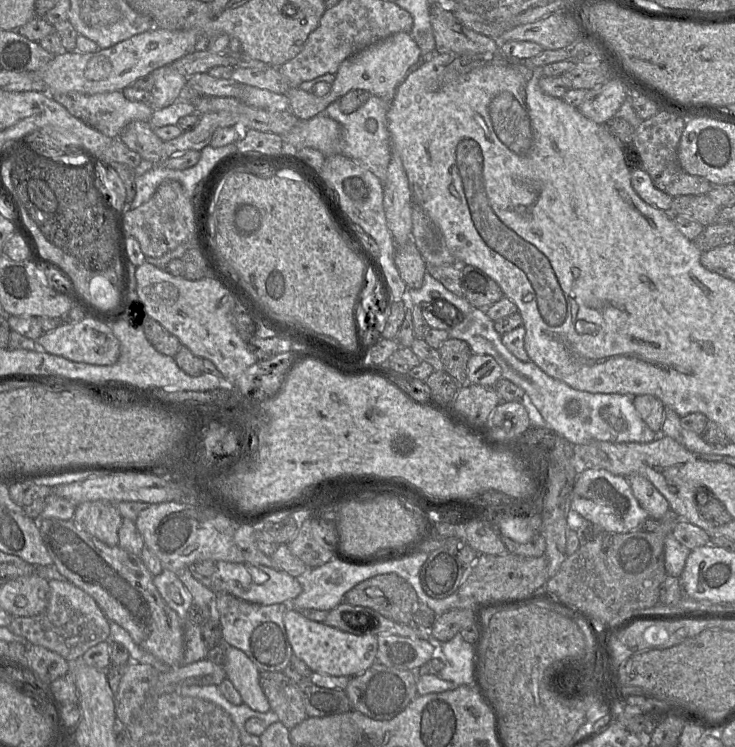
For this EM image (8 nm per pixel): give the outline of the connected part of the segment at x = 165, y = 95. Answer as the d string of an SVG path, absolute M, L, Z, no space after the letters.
M171 64L162 66L152 73L153 87L152 109L167 107L181 99L181 91L185 87L188 77L181 74Z

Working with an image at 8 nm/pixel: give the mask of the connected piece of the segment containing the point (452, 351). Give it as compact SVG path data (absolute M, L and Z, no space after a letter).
M449 338L441 344L438 351L444 365L444 371L451 375L459 385L472 384L468 382L467 375L467 364L472 355L472 351L466 341L457 338Z

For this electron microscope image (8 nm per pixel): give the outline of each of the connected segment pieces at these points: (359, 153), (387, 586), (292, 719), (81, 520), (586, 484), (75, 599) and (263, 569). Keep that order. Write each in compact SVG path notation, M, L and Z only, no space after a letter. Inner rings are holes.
M371 95L357 110L350 114L345 114L340 109L339 100L334 101L323 111L325 115L337 121L342 128L342 153L370 170L382 184L387 177L388 165L391 157L391 138L387 128L387 112L391 101L384 101L378 96ZM369 119L377 122L377 129L369 132L365 124Z
M396 573L365 579L344 594L343 602L371 608L400 624L412 624L419 599L414 588Z
M260 671L260 685L285 727L292 729L308 717L298 683L283 672Z
M108 501L84 502L76 506L73 521L75 525L96 537L108 546L119 543L118 531L122 516L115 504Z
M581 467L572 489L571 509L574 516L592 524L589 534L627 533L637 529L649 517L635 498L628 477L591 467Z
M50 579L49 586L51 597L47 607L35 616L13 617L8 626L12 633L59 654L67 661L80 658L91 647L107 641L109 621L90 595L69 581Z
M216 562L219 576L226 585L227 593L251 603L270 605L275 603L288 603L296 598L302 591L302 586L296 577L282 570L263 565L252 565L247 562L231 563Z

